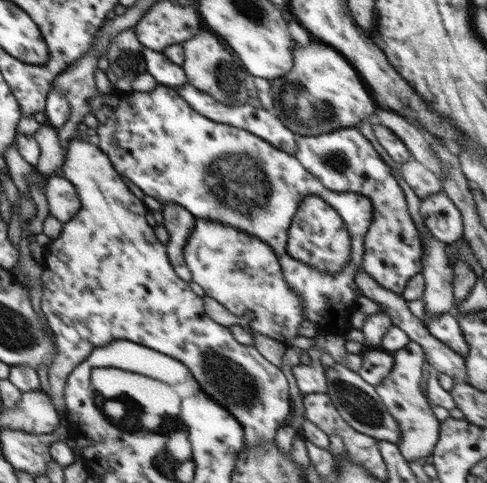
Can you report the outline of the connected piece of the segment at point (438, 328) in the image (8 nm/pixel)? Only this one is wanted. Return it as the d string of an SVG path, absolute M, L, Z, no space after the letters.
M453 312L442 313L440 316L432 317L425 322L425 326L432 336L455 350L463 359L468 356L468 343L465 341L462 329Z

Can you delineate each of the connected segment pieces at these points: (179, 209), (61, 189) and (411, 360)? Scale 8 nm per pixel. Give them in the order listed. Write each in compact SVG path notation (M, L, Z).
M162 204L163 226L169 234L167 255L175 273L187 283L192 281L191 270L184 258L184 249L194 229L194 216L179 204Z
M60 174L50 176L46 180L45 195L50 215L62 224L69 224L82 208L74 185Z
M413 340L400 350L392 354L394 366L388 376L375 386L388 412L396 419L400 431L400 440L397 447L407 461L418 460L433 454L434 447L439 439L441 422L434 415L431 404L420 389L420 381L424 374L425 353L423 348Z

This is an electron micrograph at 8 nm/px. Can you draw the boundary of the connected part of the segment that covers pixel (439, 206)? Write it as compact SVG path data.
M444 192L421 200L420 215L434 238L450 245L463 238L463 218L457 206Z

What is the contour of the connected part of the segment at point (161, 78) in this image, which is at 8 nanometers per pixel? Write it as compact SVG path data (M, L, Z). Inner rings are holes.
M143 46L143 55L147 72L159 85L176 88L188 83L184 69L166 58L163 52L156 52Z

